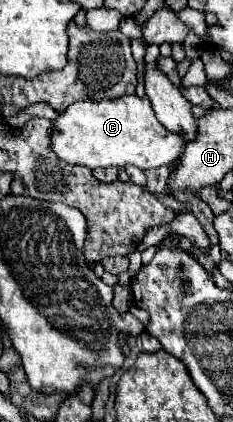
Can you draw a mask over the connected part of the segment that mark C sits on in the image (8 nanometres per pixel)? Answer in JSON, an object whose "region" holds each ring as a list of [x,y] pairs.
{"region":[[[122,95],[114,101],[78,101],[72,103],[54,121],[52,149],[70,165],[96,167],[126,167],[136,165],[142,171],[162,165],[174,165],[184,149],[186,141],[174,131],[166,131],[158,123],[148,97]]]}

